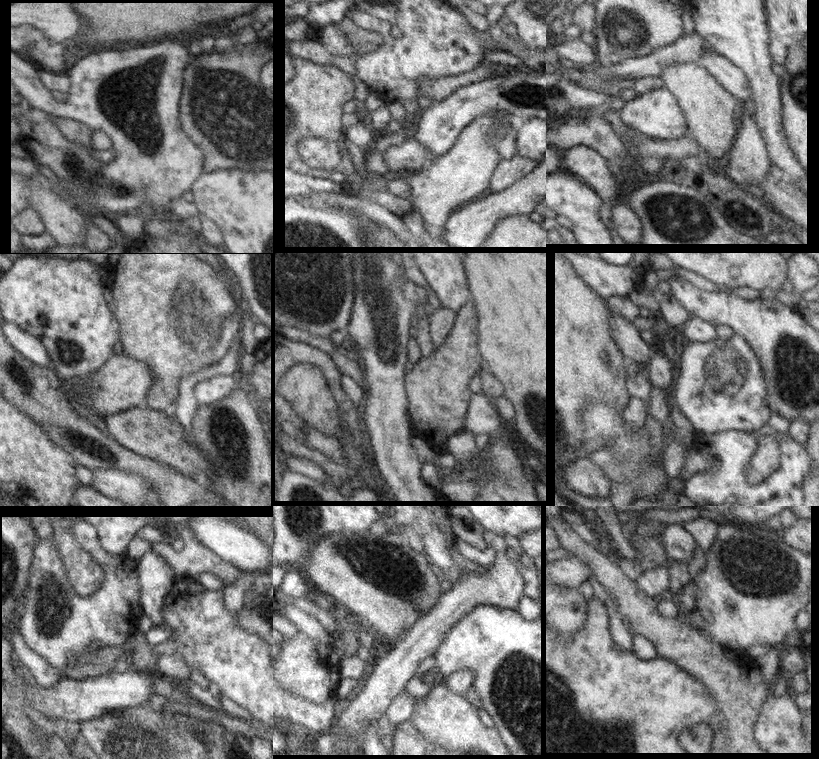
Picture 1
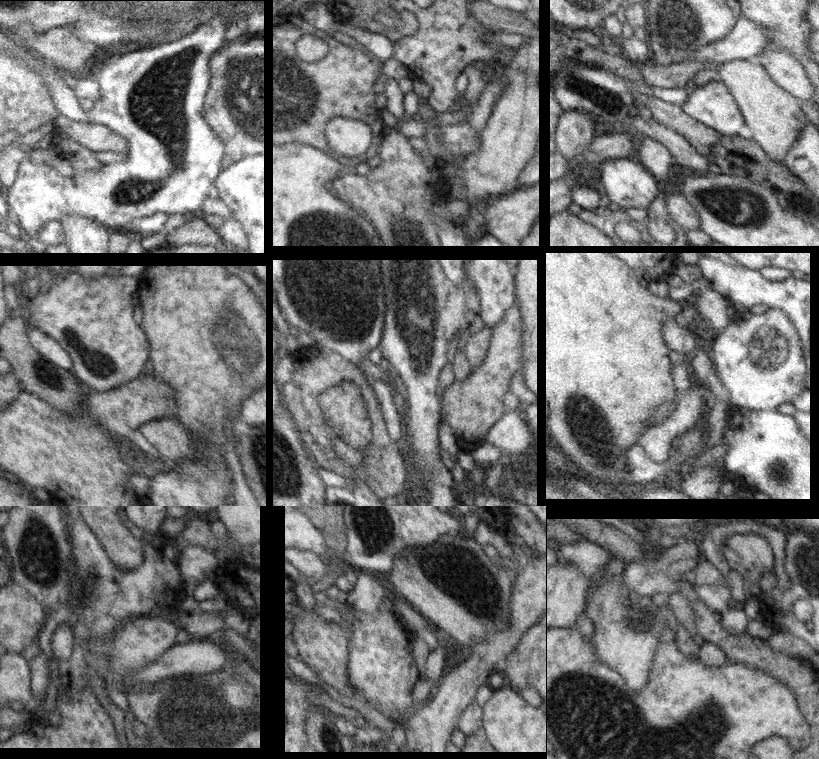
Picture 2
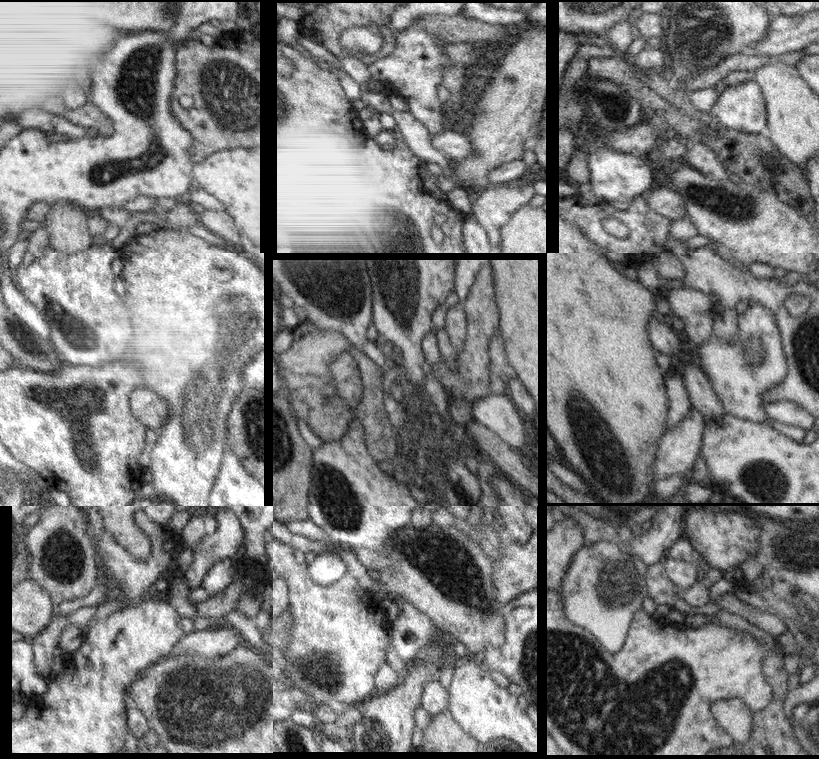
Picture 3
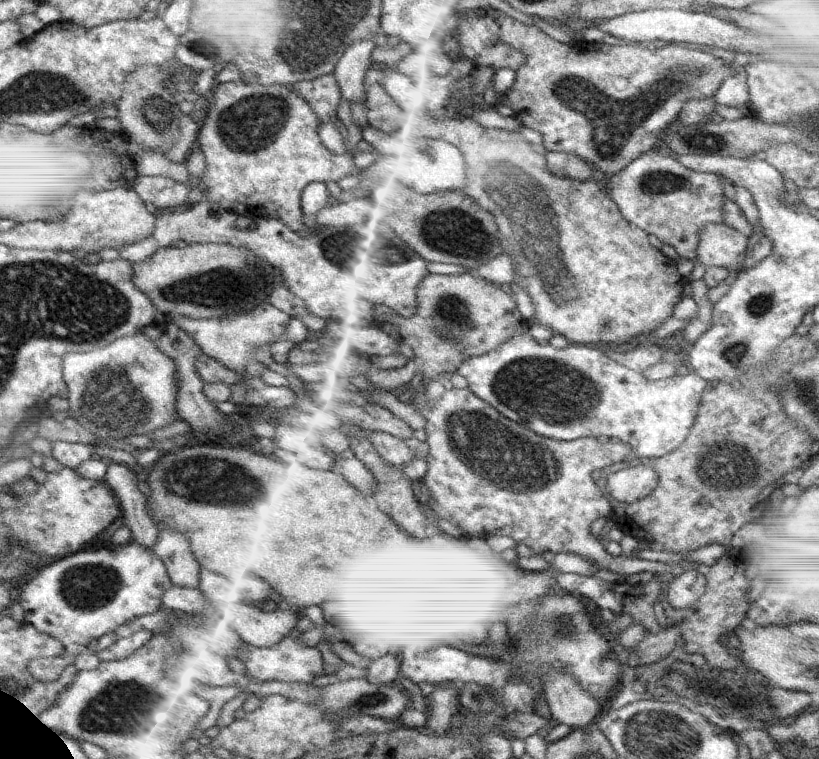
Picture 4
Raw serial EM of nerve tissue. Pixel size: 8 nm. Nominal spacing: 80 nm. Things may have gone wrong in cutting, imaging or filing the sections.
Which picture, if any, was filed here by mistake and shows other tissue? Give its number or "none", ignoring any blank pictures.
none

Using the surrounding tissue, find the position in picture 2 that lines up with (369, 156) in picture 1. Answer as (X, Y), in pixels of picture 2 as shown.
(401, 139)

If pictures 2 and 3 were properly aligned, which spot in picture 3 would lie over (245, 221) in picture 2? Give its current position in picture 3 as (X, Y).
(228, 210)

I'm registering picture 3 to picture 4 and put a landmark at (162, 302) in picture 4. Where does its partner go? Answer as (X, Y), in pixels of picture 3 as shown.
(504, 614)

